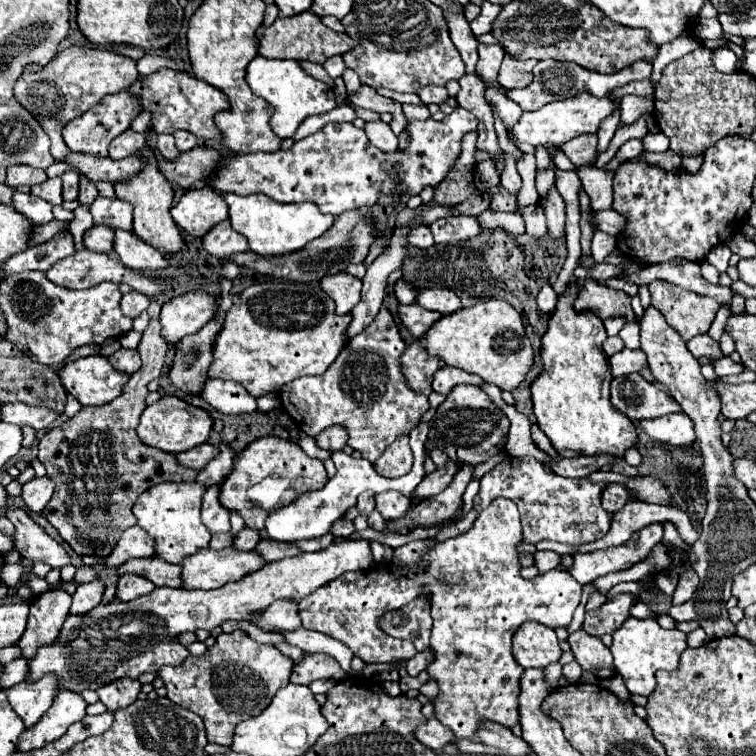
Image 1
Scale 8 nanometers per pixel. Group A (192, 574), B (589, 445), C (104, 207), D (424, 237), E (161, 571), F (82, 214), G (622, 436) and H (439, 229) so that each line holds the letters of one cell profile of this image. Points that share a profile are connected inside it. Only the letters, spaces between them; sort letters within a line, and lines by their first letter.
A
B G
C
D
E
F
H

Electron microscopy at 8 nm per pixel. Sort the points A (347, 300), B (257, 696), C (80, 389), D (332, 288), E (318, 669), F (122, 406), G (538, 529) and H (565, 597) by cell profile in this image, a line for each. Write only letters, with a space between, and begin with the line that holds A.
A D
B
C
E
F
G
H

